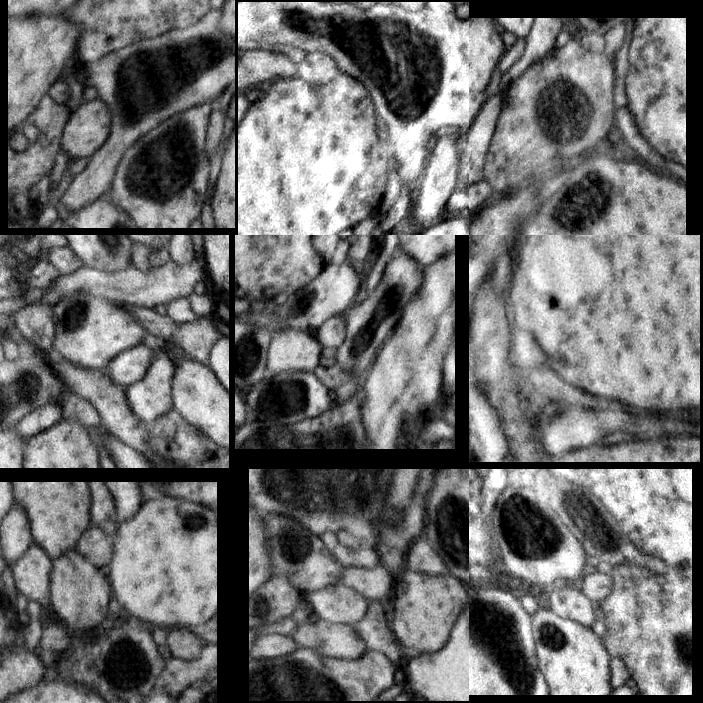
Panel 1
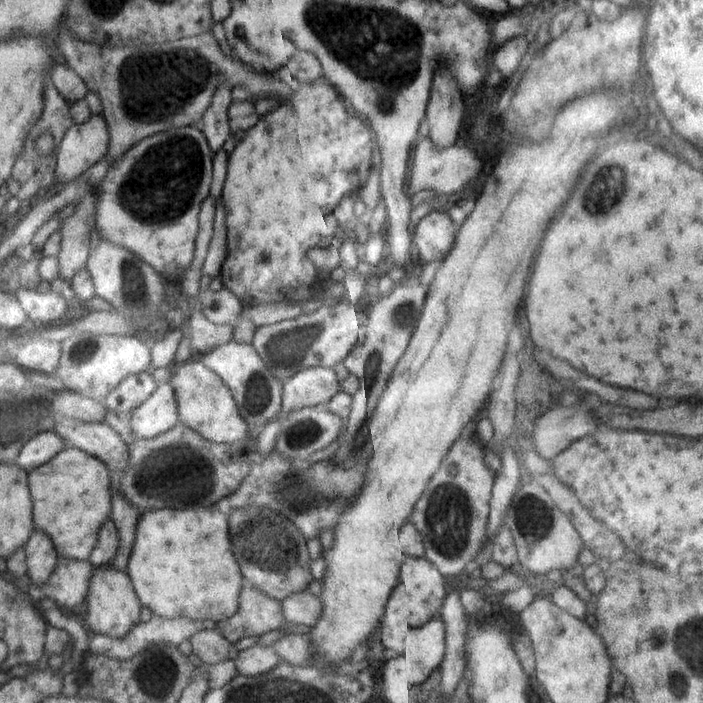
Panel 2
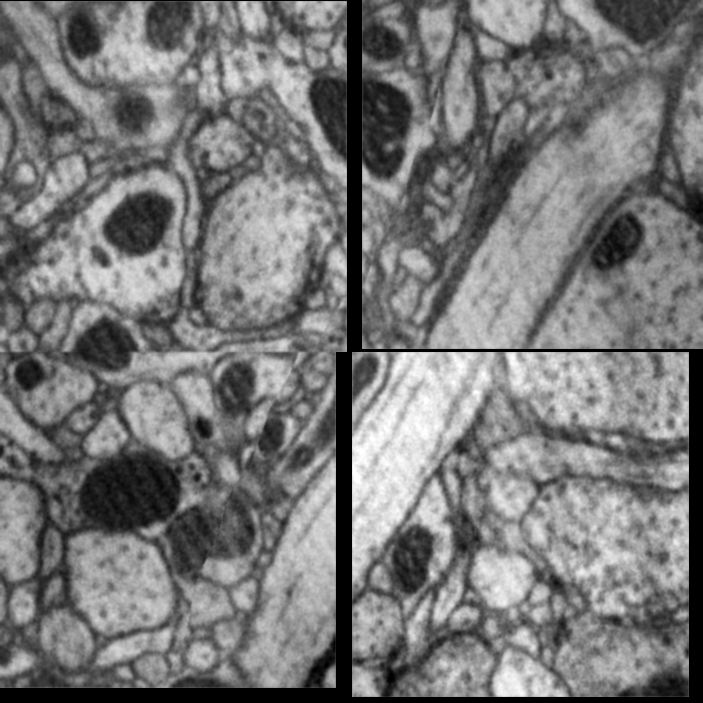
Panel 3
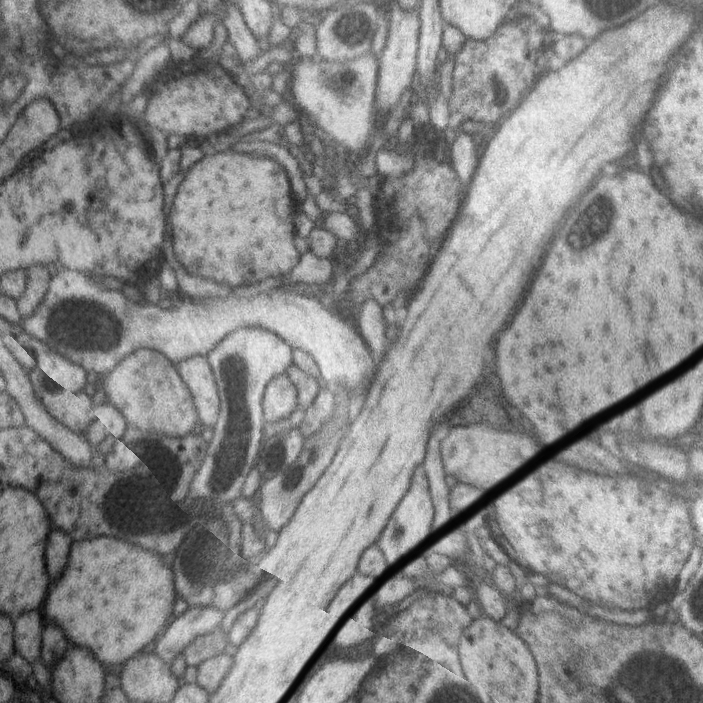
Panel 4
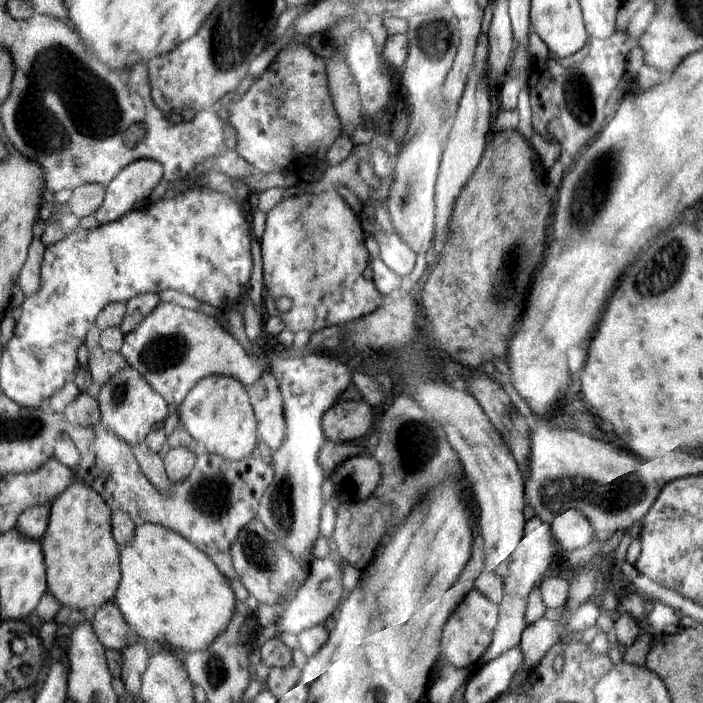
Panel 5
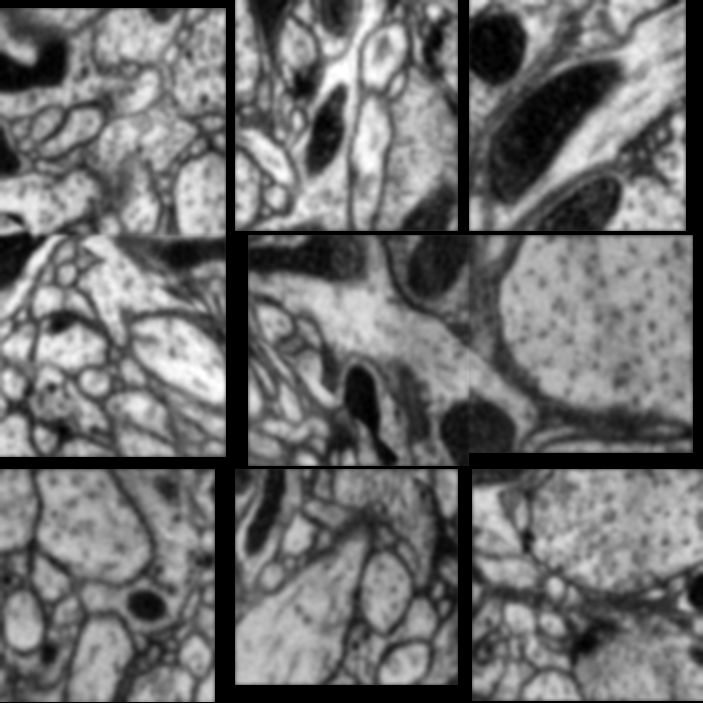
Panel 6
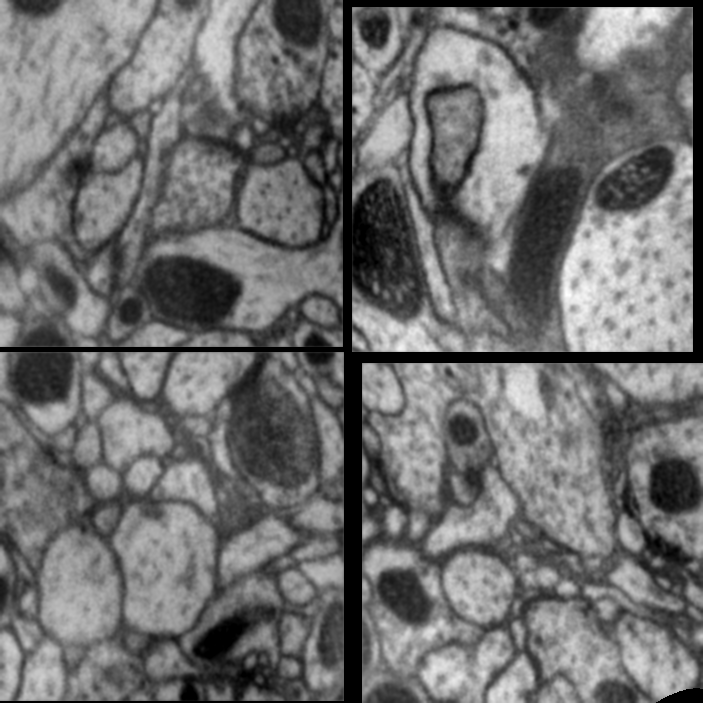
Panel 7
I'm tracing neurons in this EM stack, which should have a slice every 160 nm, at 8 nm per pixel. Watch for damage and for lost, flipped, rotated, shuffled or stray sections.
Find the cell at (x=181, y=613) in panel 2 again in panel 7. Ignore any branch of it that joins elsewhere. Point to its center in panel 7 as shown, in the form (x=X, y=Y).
(x=170, y=560)

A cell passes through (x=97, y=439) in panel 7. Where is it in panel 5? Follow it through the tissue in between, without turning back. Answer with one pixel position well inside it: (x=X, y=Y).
(x=86, y=411)

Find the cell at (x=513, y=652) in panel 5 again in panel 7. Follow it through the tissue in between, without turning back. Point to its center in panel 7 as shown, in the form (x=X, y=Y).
(x=508, y=696)

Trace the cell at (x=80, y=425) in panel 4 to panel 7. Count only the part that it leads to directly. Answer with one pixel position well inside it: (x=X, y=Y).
(x=127, y=435)

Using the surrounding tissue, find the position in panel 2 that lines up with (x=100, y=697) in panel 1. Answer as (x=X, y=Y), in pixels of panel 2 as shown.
(x=124, y=691)

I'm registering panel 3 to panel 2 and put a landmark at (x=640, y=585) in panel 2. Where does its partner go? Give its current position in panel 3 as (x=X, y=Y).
(x=602, y=632)

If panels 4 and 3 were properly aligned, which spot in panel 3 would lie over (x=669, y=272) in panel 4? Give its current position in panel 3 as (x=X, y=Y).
(x=692, y=293)

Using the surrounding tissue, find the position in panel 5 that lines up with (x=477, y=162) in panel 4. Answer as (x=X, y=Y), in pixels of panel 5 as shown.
(x=551, y=197)

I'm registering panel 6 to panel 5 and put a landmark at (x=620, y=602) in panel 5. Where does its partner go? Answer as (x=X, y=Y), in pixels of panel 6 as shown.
(x=540, y=595)

